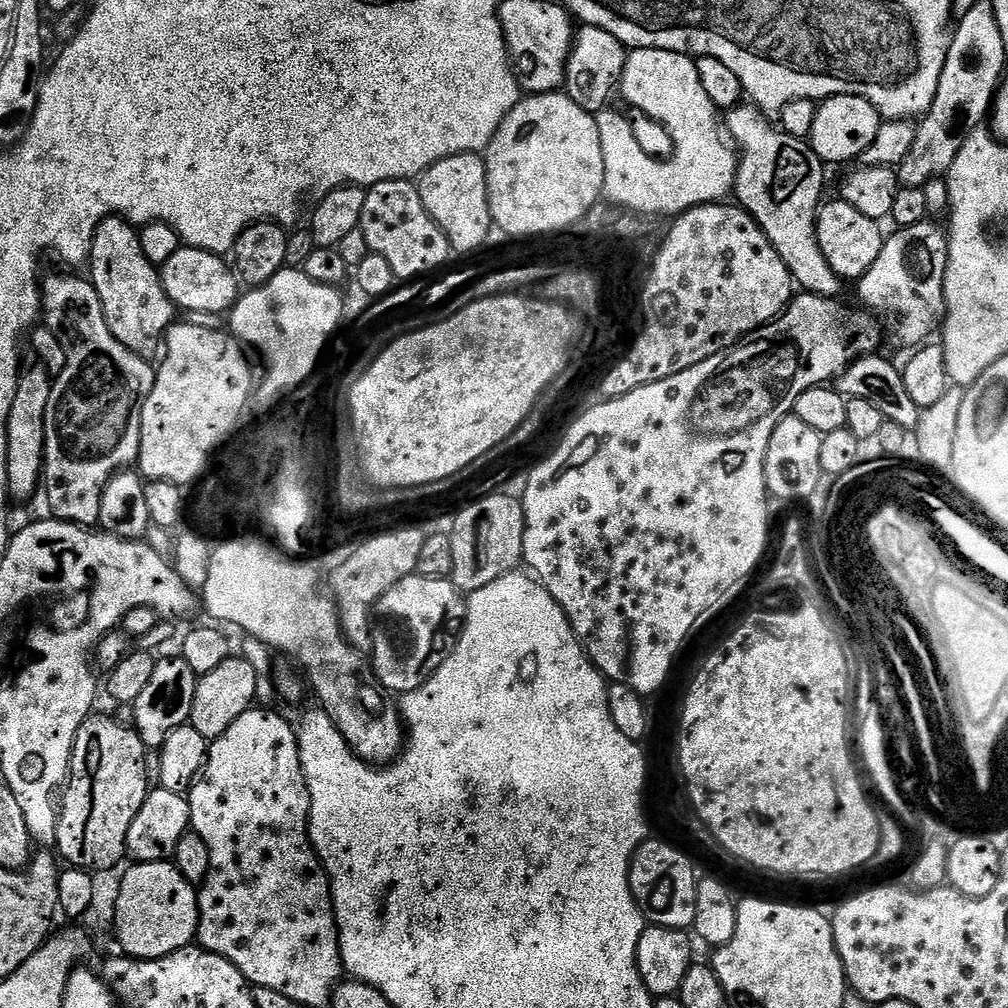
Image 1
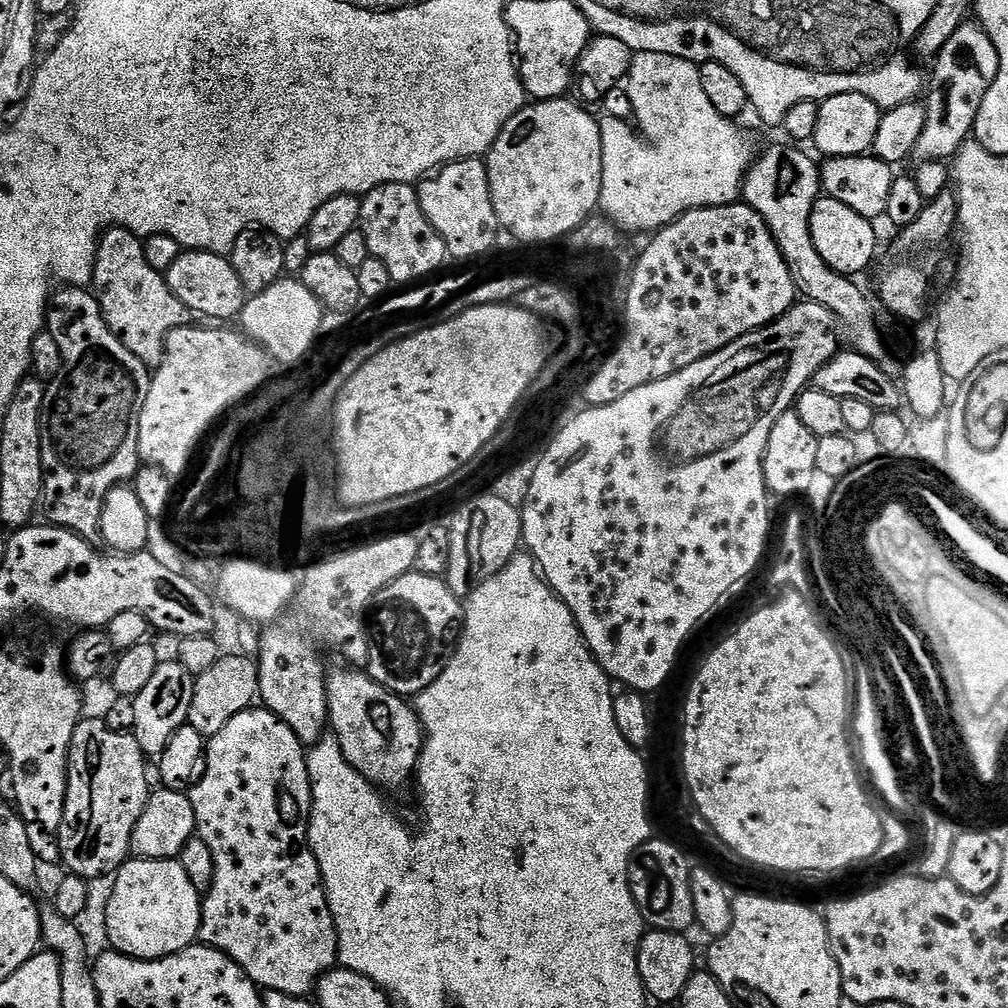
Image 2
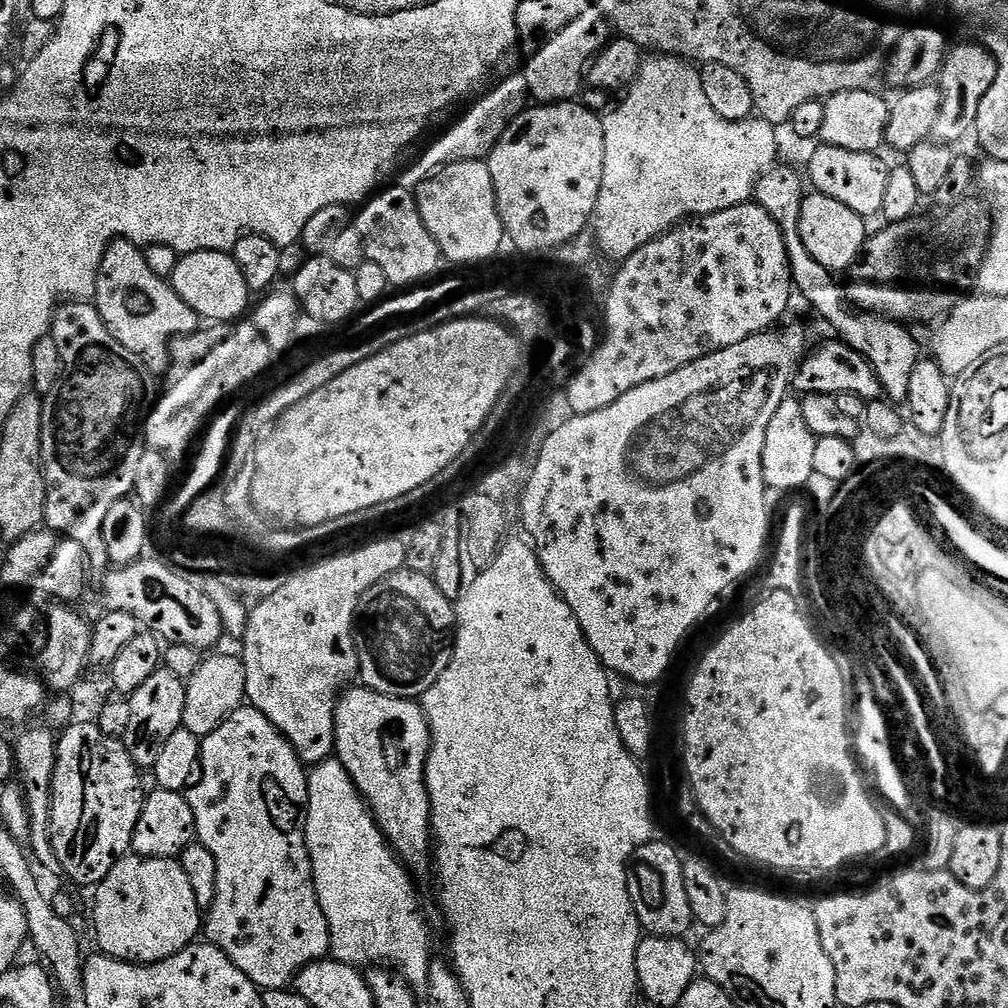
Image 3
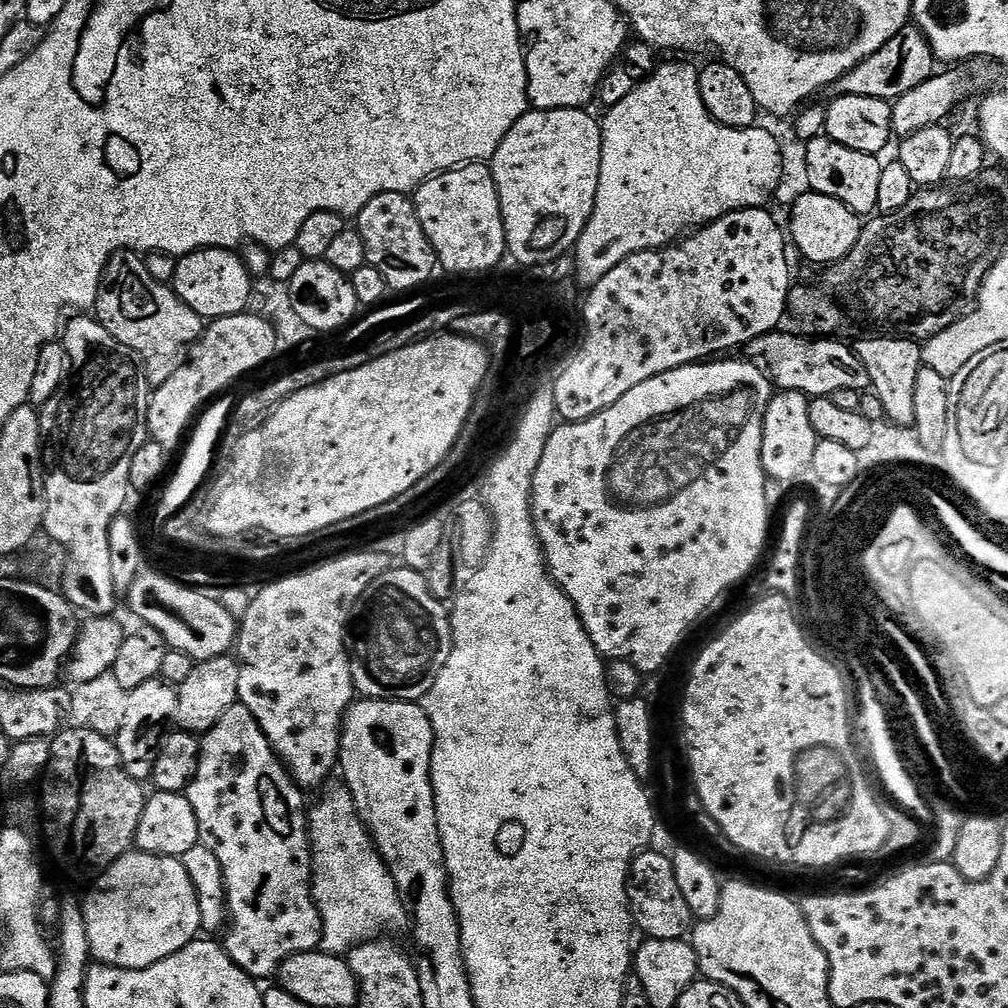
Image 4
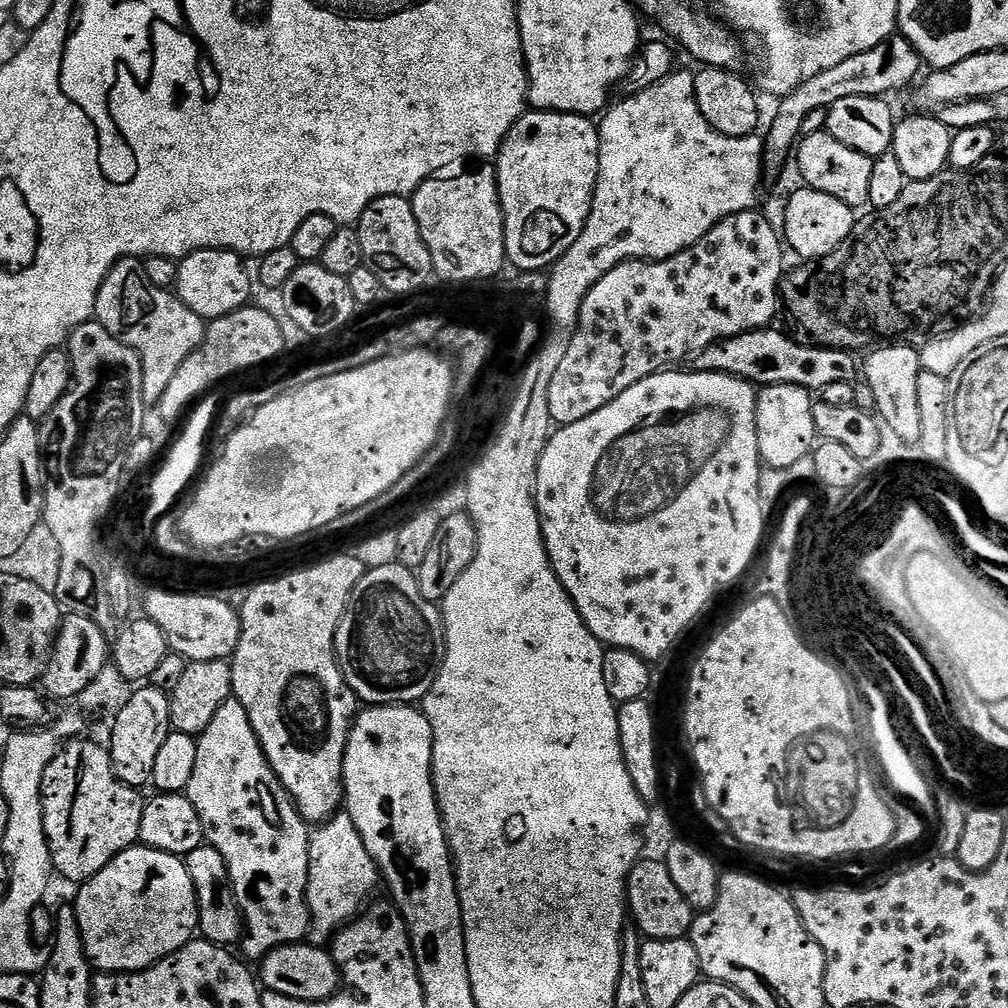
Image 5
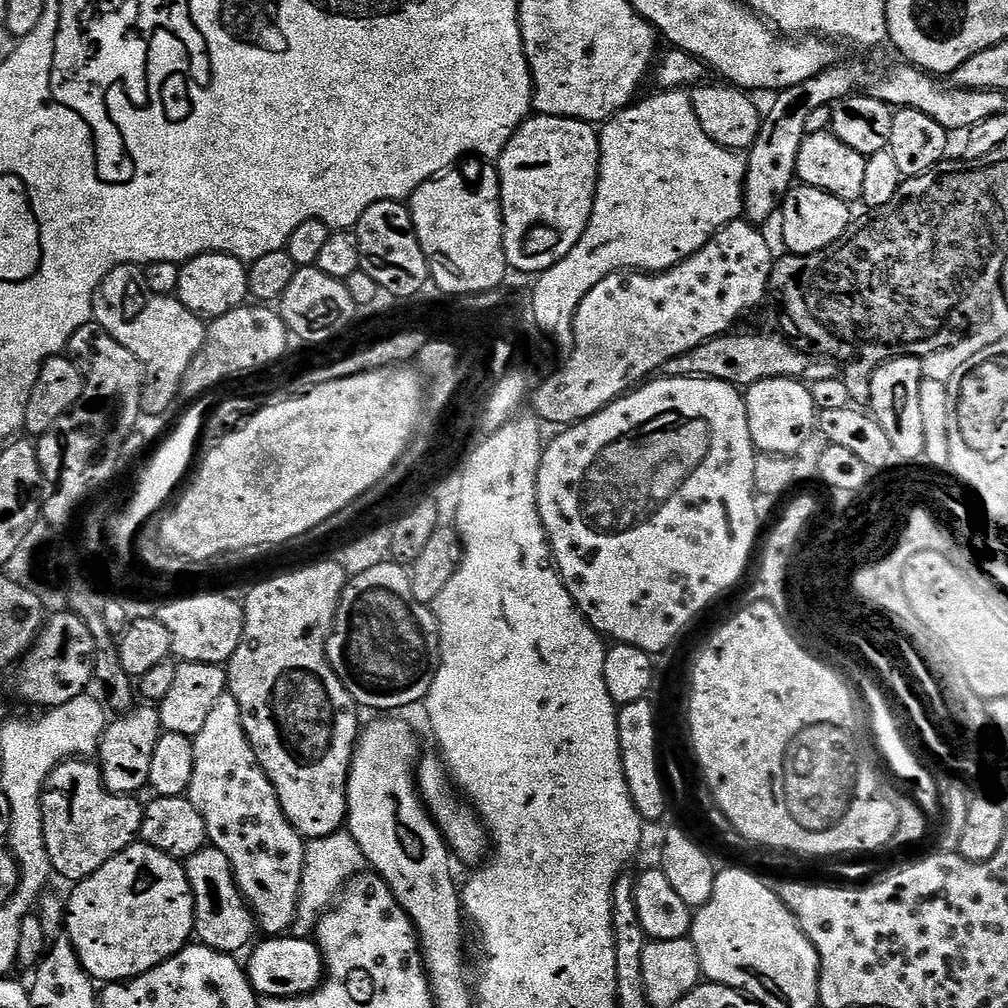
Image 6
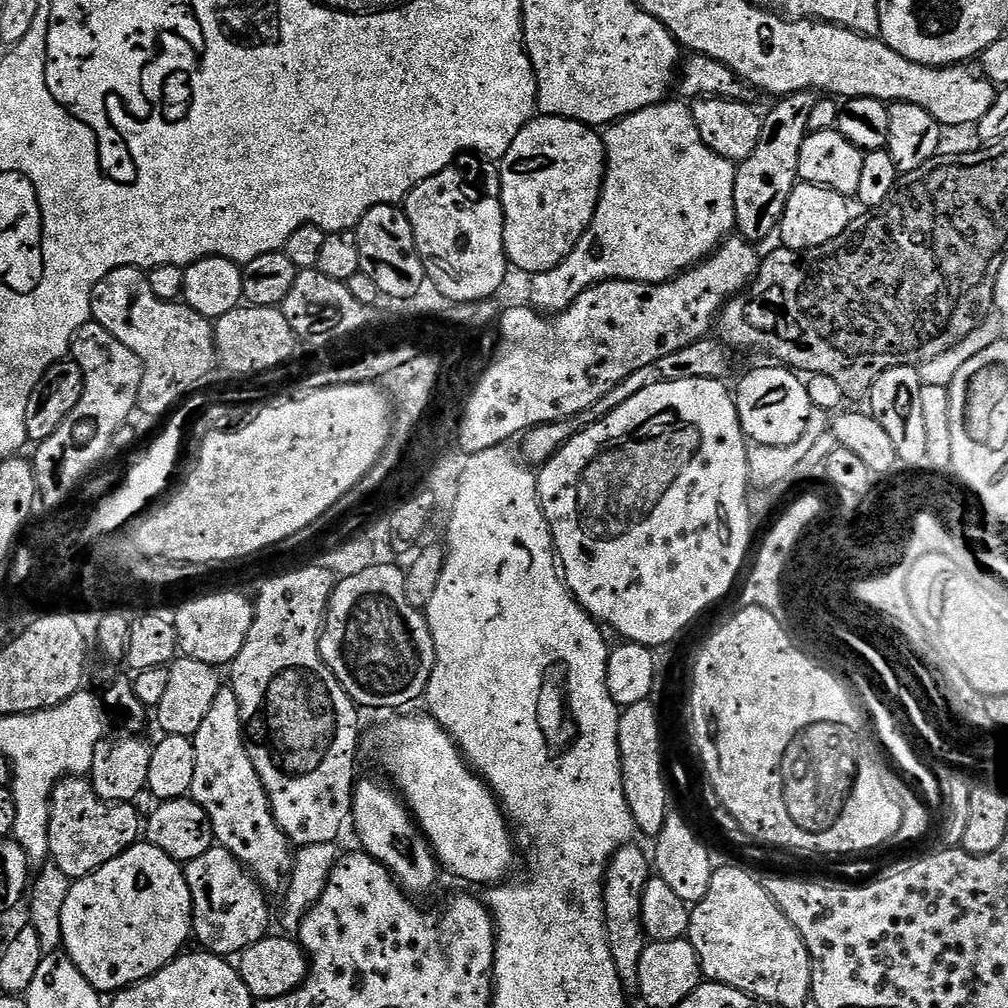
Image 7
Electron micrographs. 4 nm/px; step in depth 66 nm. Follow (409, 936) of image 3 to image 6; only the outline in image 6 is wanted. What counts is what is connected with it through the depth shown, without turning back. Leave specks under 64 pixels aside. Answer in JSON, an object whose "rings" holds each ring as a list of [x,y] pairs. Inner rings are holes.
{"rings":[[[346,830],[330,834],[326,838],[307,841],[304,850],[302,886],[298,894],[298,914],[290,932],[299,940],[313,935],[316,921],[336,903],[341,892],[348,887],[349,880],[365,871],[364,855],[358,850],[358,842]]]}

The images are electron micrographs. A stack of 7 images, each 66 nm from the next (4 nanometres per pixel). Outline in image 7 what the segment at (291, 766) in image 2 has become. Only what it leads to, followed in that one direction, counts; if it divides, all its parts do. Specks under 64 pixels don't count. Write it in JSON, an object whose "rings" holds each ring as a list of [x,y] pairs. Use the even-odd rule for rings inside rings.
{"rings":[[[222,686],[218,690],[214,706],[210,706],[191,741],[195,769],[190,796],[206,810],[215,843],[230,850],[261,888],[279,893],[292,874],[294,845],[278,826],[262,778],[258,778],[258,770],[254,770],[254,762],[250,762],[244,745],[244,728],[240,724],[238,698],[232,687]]]}

